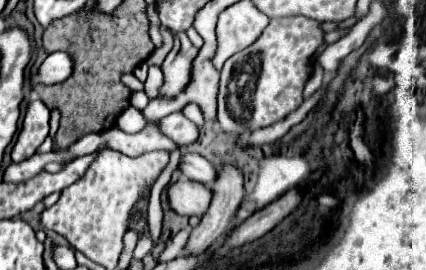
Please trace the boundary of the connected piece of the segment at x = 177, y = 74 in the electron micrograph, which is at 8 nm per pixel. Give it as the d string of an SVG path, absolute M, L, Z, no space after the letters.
M184 32L174 34L174 46L162 62L164 84L158 88L156 100L176 98L192 82L192 62L198 56L198 48L190 44Z

